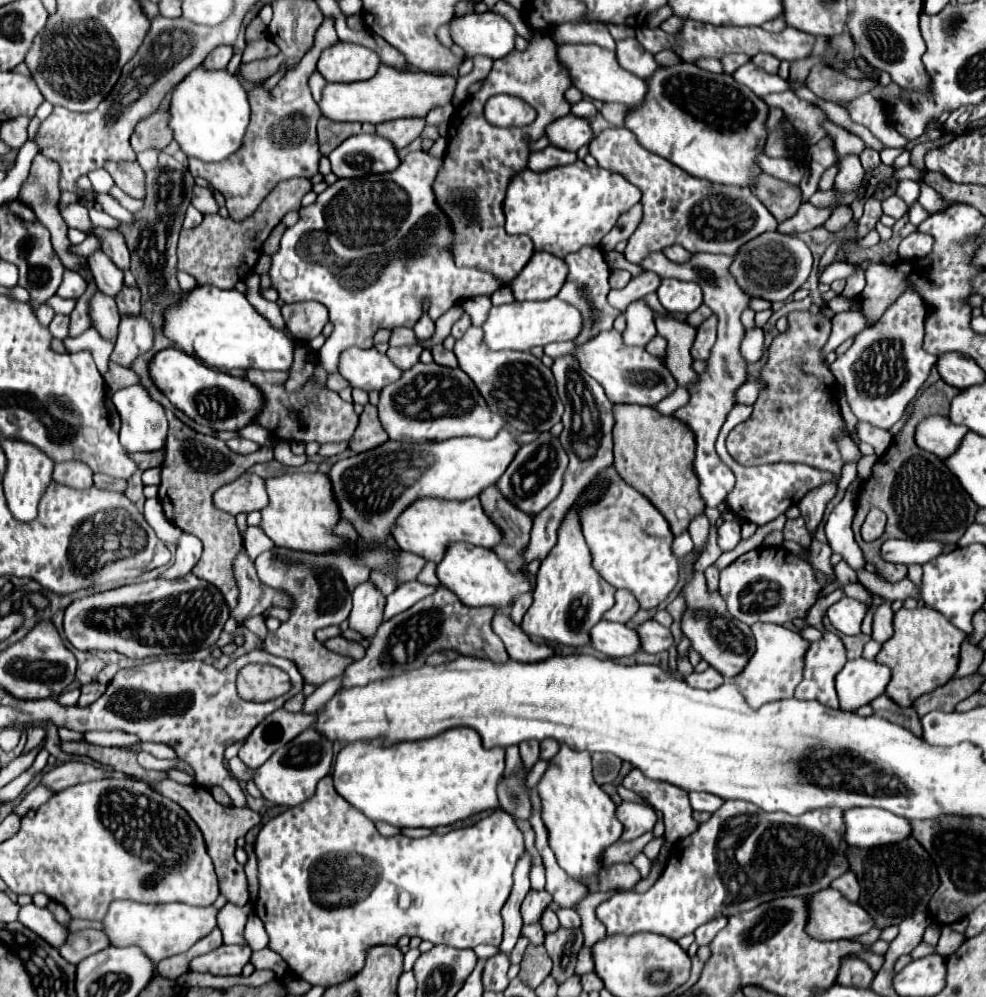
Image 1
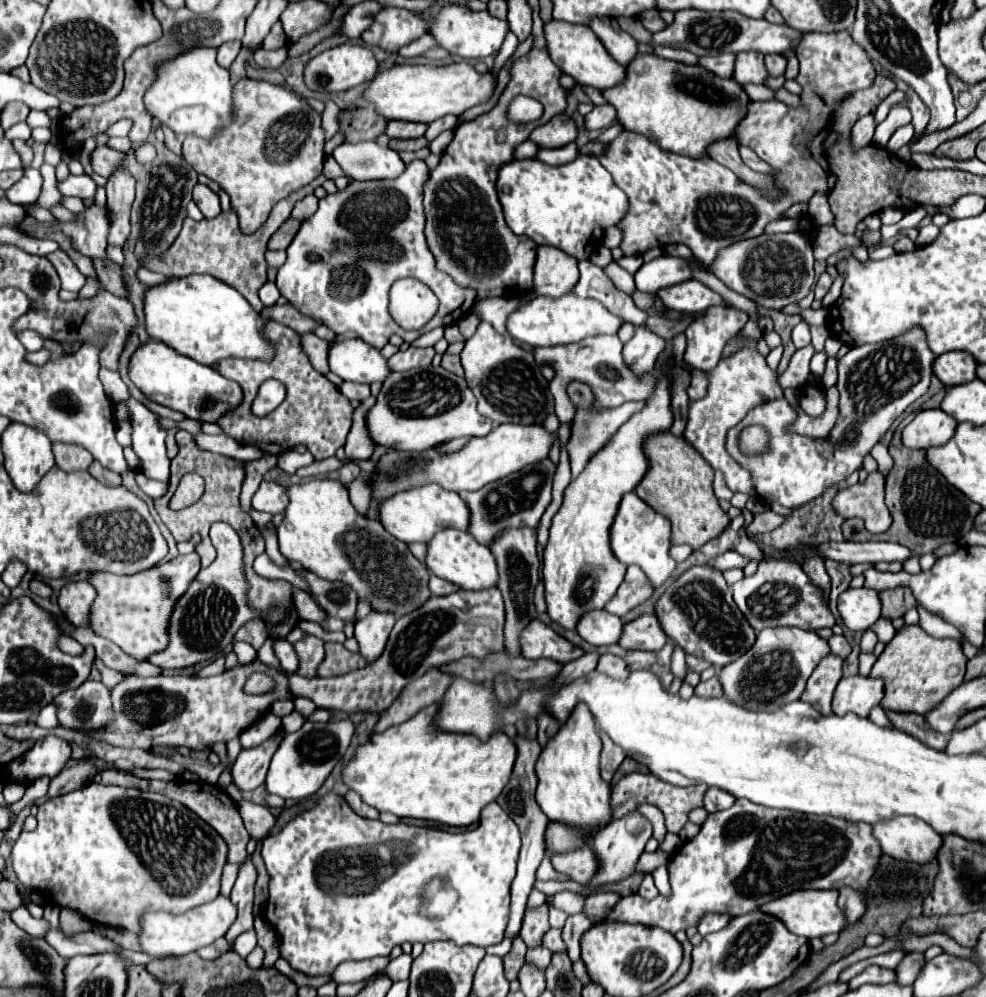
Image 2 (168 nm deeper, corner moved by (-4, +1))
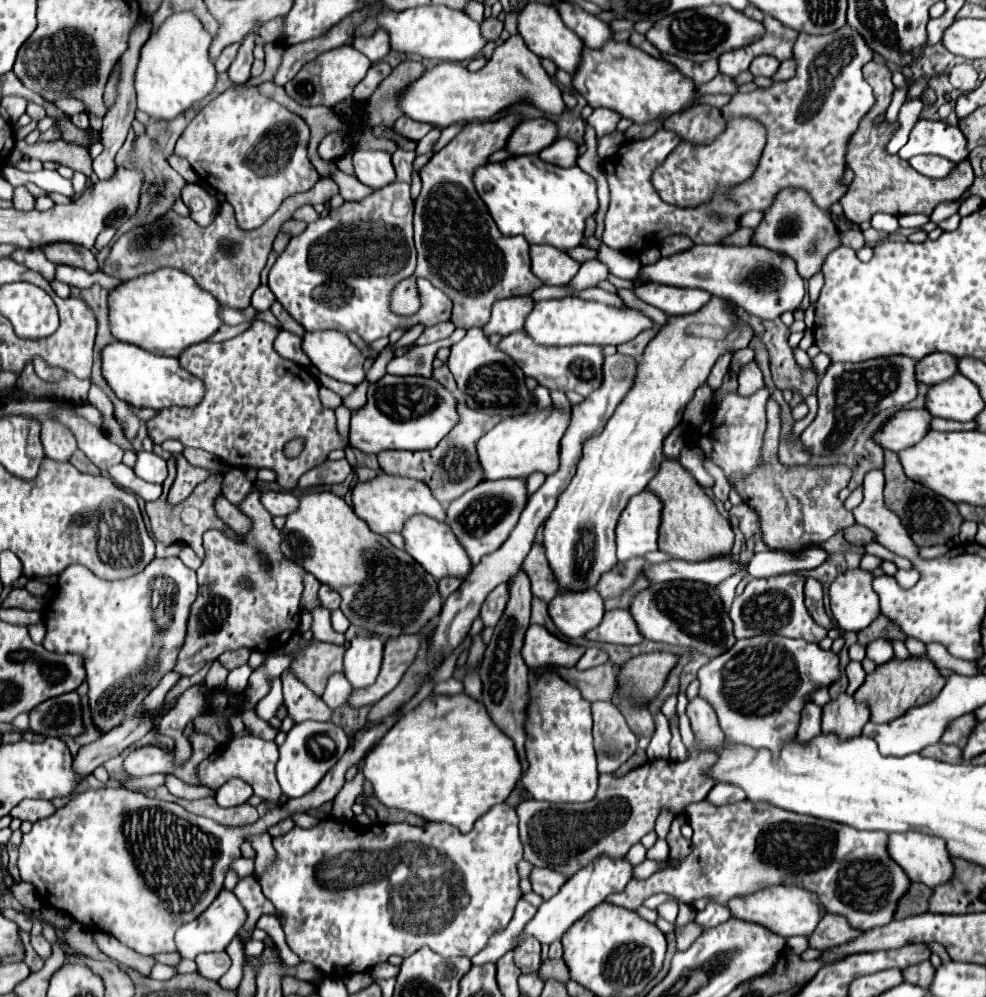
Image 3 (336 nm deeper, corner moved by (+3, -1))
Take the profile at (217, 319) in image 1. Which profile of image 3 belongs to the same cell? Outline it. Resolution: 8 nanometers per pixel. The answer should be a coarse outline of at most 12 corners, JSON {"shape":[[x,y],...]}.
{"shape":[[163,268],[111,290],[117,340],[181,356],[221,302]]}

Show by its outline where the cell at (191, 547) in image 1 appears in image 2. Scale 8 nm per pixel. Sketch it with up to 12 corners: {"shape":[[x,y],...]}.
{"shape":[[196,552],[134,576],[88,572],[90,630],[144,662],[168,642]]}

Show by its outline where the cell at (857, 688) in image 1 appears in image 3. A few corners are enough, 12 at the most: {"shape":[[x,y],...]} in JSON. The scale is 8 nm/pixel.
{"shape":[[847,692],[823,706],[823,730],[857,736],[869,706]]}

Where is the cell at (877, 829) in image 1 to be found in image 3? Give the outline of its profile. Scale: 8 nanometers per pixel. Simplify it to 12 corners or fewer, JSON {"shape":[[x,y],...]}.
{"shape":[[891,832],[889,856],[909,880],[935,888],[951,878],[937,836]]}

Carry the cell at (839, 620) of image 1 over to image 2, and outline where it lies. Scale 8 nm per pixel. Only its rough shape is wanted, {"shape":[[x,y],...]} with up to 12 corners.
{"shape":[[848,588],[838,612],[854,632],[880,618],[880,598],[870,588]]}

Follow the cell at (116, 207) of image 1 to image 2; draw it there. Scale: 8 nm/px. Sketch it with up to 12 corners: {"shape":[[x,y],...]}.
{"shape":[[70,174],[58,182],[64,196],[92,200],[96,184],[88,176]]}

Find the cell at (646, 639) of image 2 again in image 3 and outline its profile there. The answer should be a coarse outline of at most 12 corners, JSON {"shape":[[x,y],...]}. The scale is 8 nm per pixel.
{"shape":[[605,612],[587,640],[633,646],[645,638],[631,612]]}

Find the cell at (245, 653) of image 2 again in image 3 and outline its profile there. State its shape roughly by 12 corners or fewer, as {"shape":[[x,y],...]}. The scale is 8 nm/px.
{"shape":[[249,664],[231,670],[227,692],[241,692],[249,682]]}

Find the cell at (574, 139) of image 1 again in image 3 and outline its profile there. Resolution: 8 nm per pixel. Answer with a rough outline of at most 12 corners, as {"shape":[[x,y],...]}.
{"shape":[[549,118],[525,120],[515,128],[507,150],[539,154],[557,140]]}

